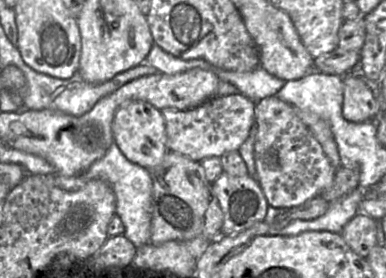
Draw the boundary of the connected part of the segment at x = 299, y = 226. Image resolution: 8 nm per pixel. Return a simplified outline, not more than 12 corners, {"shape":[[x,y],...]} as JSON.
{"shape":[[357,187],[330,203],[314,220],[291,221],[269,235],[306,231],[340,233],[359,211],[365,191]]}

